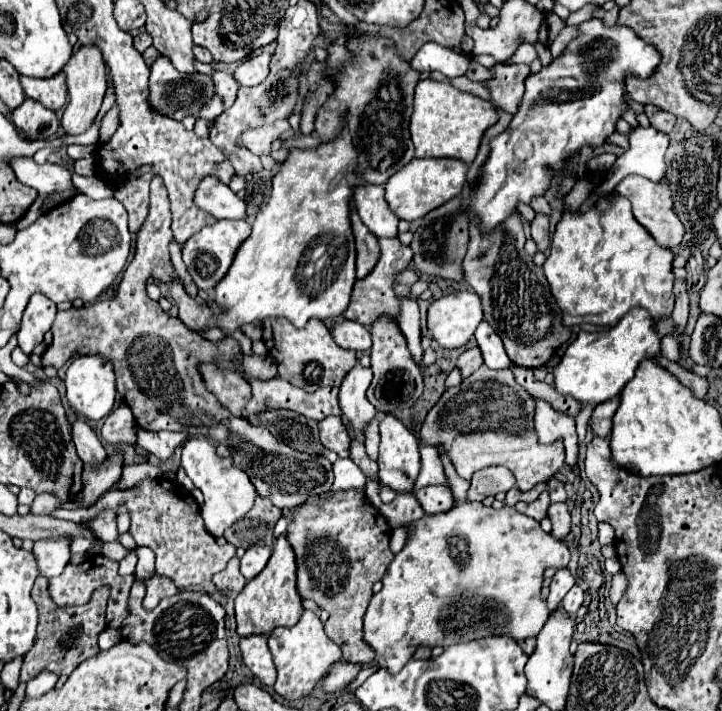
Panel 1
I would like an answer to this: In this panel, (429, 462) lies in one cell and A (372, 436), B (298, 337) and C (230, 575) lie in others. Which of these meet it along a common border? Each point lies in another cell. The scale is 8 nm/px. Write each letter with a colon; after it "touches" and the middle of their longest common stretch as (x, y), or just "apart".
A: apart
B: apart
C: apart

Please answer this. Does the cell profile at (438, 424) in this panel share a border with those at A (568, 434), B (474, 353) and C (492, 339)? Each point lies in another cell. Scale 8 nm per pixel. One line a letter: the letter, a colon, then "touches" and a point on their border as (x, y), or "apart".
A: touches (551, 442)
B: touches (473, 372)
C: touches (495, 368)

